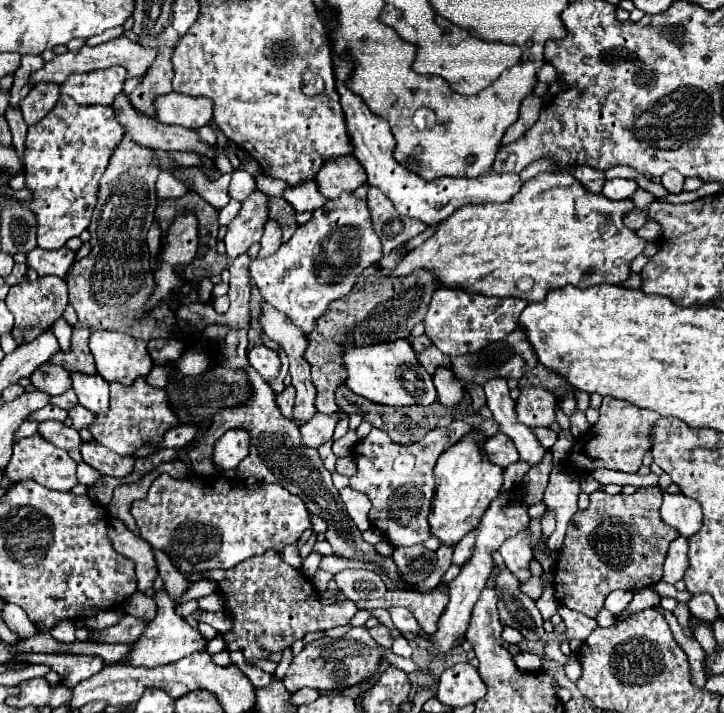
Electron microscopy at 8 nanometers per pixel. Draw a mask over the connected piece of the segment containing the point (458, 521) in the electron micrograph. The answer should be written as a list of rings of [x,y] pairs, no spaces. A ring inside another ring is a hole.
[[[473,429],[469,435],[465,435],[461,441],[451,445],[435,465],[435,501],[429,515],[431,533],[439,537],[441,543],[453,545],[457,543],[465,533],[477,529],[483,513],[487,511],[487,505],[499,495],[499,489],[503,485],[503,467],[493,465],[485,457],[485,449],[481,443],[485,441],[485,435],[477,429]]]

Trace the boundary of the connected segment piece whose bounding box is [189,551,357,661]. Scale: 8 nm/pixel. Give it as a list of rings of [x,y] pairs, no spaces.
[[[275,551],[251,557],[233,569],[217,569],[213,573],[189,577],[189,581],[201,577],[209,577],[219,583],[225,607],[233,615],[233,629],[223,633],[225,649],[243,651],[247,661],[267,659],[269,653],[283,651],[285,647],[293,645],[293,641],[303,639],[311,631],[327,631],[339,625],[349,625],[351,617],[357,613],[355,603],[347,599],[331,605],[321,605],[311,581],[301,575],[299,569],[287,565]]]

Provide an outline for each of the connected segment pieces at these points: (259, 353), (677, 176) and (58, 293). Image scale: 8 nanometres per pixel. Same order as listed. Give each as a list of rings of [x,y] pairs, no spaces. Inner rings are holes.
[[[259,345],[259,347],[253,347],[247,355],[249,359],[249,365],[261,375],[265,377],[267,381],[271,381],[273,377],[279,375],[279,369],[281,369],[281,363],[279,363],[279,355],[271,349],[267,349],[265,345]]]
[[[669,171],[661,177],[661,185],[671,193],[681,193],[683,181],[685,181],[685,177],[681,177],[681,173],[677,173],[677,171]]]
[[[39,277],[37,281],[25,279],[23,283],[11,287],[5,303],[9,311],[15,315],[15,327],[11,335],[17,345],[25,345],[33,341],[37,335],[41,335],[43,329],[49,329],[61,317],[61,313],[67,307],[67,283],[59,277]]]

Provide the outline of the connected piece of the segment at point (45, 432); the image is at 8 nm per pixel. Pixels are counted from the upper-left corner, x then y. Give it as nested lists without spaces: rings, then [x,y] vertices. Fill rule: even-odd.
[[[43,421],[43,423],[39,423],[39,433],[47,441],[51,441],[55,447],[61,447],[65,451],[79,449],[79,445],[83,443],[79,433],[73,427],[67,427],[67,425],[57,423],[57,421]]]

